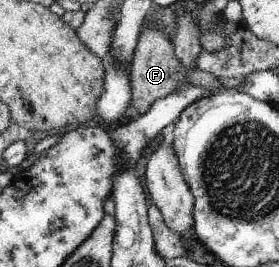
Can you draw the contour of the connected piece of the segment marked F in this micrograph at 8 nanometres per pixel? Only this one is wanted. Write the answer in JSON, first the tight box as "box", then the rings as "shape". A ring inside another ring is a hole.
{"box":[130,23,223,115],"shape":[[[147,23],[143,24],[141,34],[137,40],[137,46],[130,61],[131,89],[133,106],[140,115],[149,111],[159,98],[169,96],[182,84],[190,83],[199,88],[223,88],[219,80],[213,74],[194,68],[185,68],[183,62],[175,55],[174,44],[169,34],[161,28],[150,28]]]}

